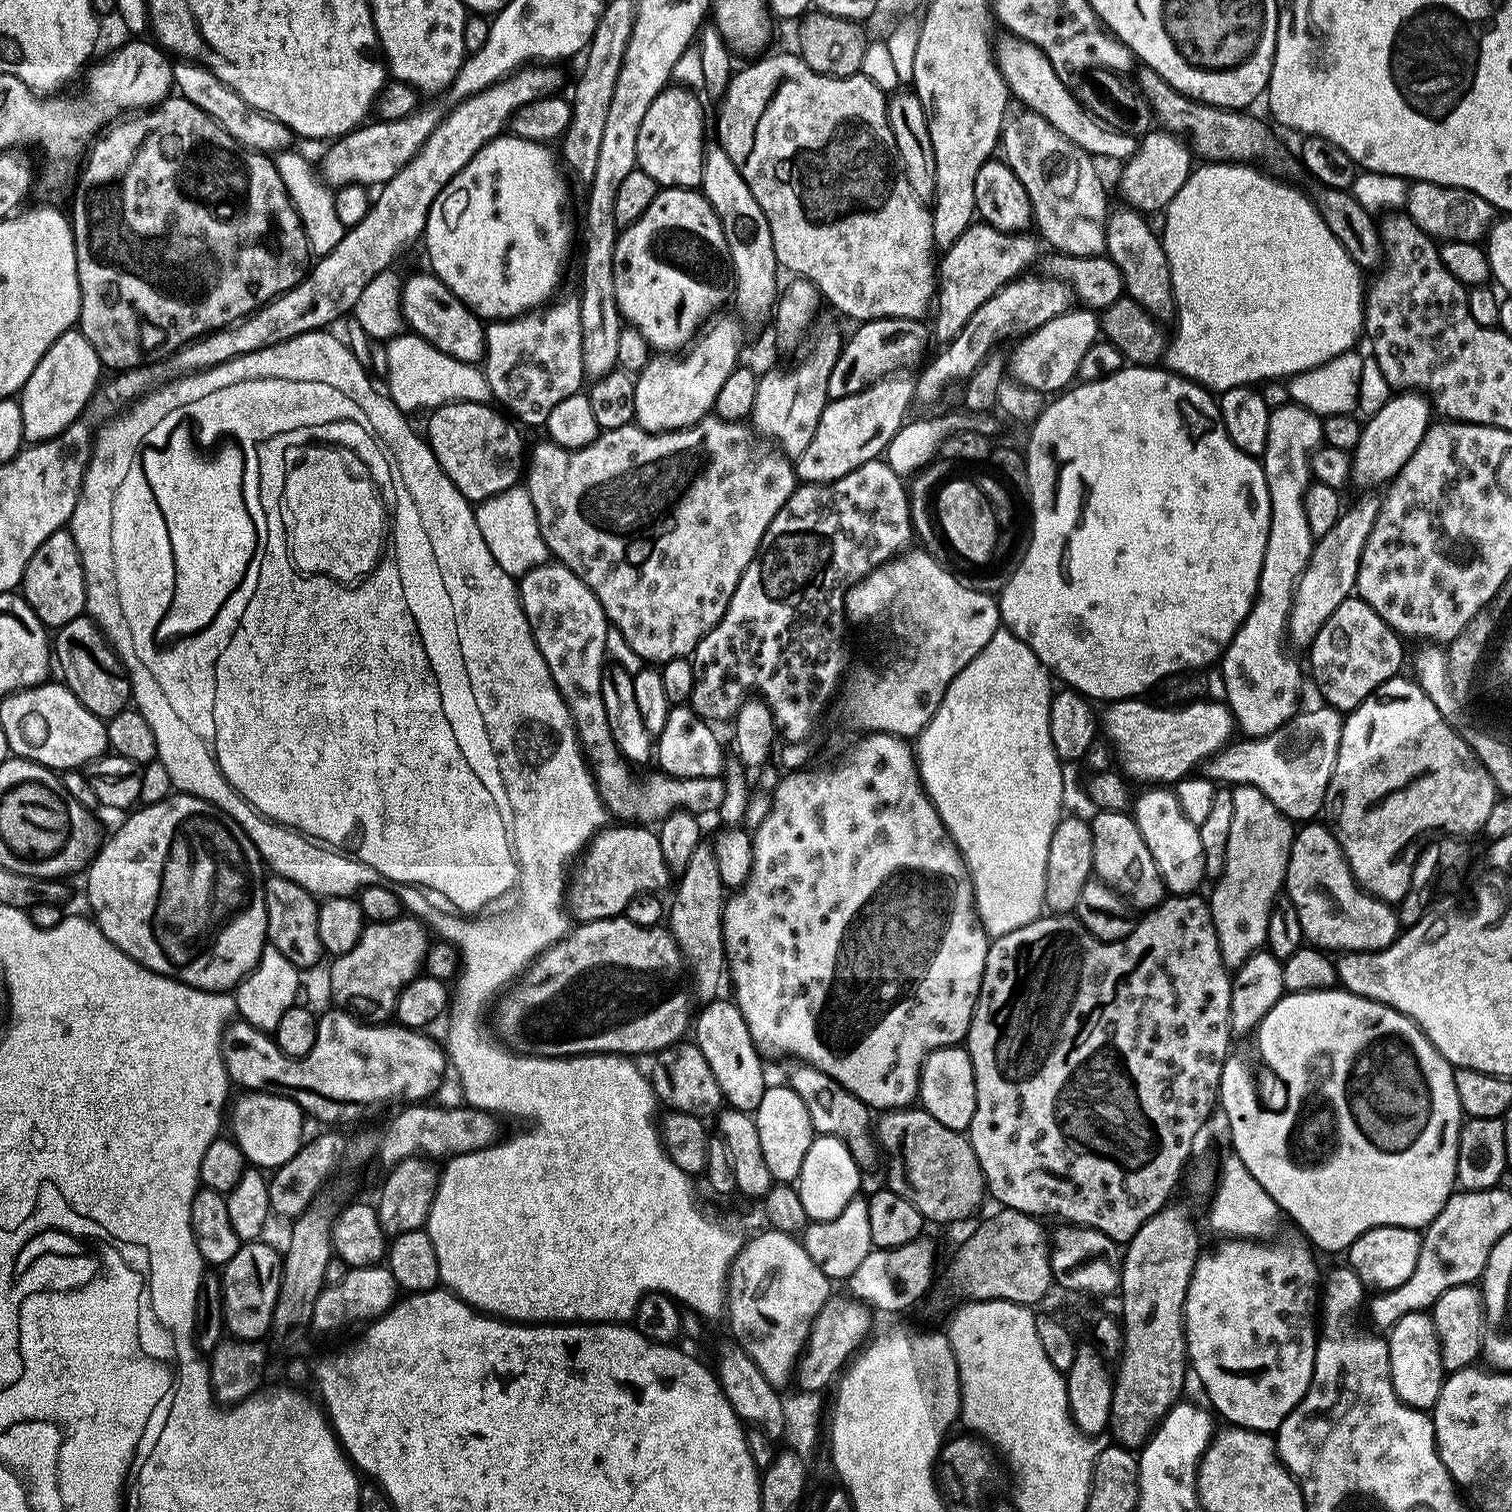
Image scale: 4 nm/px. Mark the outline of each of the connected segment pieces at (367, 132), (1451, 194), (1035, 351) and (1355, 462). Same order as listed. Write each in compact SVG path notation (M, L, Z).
M432 112L416 115L407 114L401 120L380 120L376 124L365 123L339 137L334 142L334 150L323 153L324 161L319 172L323 183L333 189L341 188L343 184L382 186L394 178L394 174L398 174L398 170L402 170L402 166L406 166L406 162L410 162L410 158L414 158L416 151L428 141L429 134L438 123L438 116Z
M1415 181L1409 187L1406 212L1428 236L1455 243L1481 241L1488 232L1487 222L1493 223L1496 218L1496 209L1493 205L1468 188L1452 188L1424 181Z
M1064 311L1062 315L1056 316L1021 339L1024 341L1012 352L1011 379L1016 384L1039 389L1045 394L1056 394L1073 383L1080 356L1098 340L1097 317L1091 311L1082 311L1084 312Z
M1396 394L1373 416L1367 417L1360 437L1350 452L1350 480L1360 488L1387 485L1410 458L1430 423L1430 404L1420 394Z

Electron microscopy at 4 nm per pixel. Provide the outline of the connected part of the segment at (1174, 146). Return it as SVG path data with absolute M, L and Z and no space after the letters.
M1149 130L1139 141L1135 154L1123 165L1124 173L1120 176L1120 192L1124 195L1125 202L1130 207L1137 208L1137 210L1132 210L1140 214L1156 211L1159 213L1161 210L1167 209L1174 194L1178 194L1178 190L1182 190L1182 186L1188 180L1189 172L1193 171L1194 163L1192 164L1192 160L1194 161L1193 153L1177 137L1163 130Z

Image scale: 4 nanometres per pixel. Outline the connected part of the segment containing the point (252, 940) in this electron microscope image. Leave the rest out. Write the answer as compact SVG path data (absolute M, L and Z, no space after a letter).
M169 794L162 802L137 807L113 832L116 833L109 840L107 837L103 841L102 847L86 869L88 906L94 923L102 930L102 934L106 934L106 938L110 938L110 942L117 944L127 956L133 956L138 963L146 965L151 972L183 980L194 988L201 988L203 992L223 993L225 990L235 989L236 985L260 963L260 956L264 953L268 940L268 915L264 901L266 865L261 860L254 842L250 842L250 838L242 830L242 826L238 826L238 822L234 822L232 816L226 815L221 808L215 808L208 800L197 796Z

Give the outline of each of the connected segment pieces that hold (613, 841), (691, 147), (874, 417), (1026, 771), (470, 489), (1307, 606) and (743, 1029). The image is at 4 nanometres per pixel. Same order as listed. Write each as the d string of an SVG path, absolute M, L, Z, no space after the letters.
M620 826L624 828L599 829L583 849L584 861L580 864L580 917L581 921L605 920L619 916L629 901L643 890L660 890L670 877L664 861L660 837L648 826Z
M667 86L661 89L653 101L650 102L642 124L638 126L638 150L636 151L636 163L643 172L650 174L657 185L664 188L691 188L701 187L704 178L704 108L700 100L695 96L693 89L688 86Z
M889 378L882 380L871 388L864 388L858 394L847 396L841 400L829 400L822 410L822 418L818 418L818 430L814 430L814 438L804 452L795 457L794 472L806 484L830 484L832 481L850 474L850 470L858 470L866 462L877 459L887 449L892 441L892 435L897 432L902 423L900 407L911 399L914 384L911 379Z
M997 630L988 644L951 680L938 710L923 732L919 733L916 742L917 767L920 770L921 783L940 812L944 824L947 825L952 839L968 865L980 919L989 935L994 938L1004 936L1010 930L1020 929L1039 919L1044 910L1046 858L1049 857L1050 838L1053 837L1064 810L1064 768L1057 758L1053 740L1050 738L1049 706L1054 695L1050 679L1051 673L1046 671L1027 643L1007 630Z
M453 400L440 405L439 408L431 409L428 416L428 432L426 439L432 447L432 453L438 458L450 482L458 486L458 490L469 502L487 500L490 496L496 496L499 492L515 485L516 480L521 479L522 465L526 460L526 448L524 452L524 440L520 432L503 416L503 411L495 412L493 405L488 402L477 402L475 400Z
M1372 500L1362 503L1350 512L1345 511L1336 525L1313 543L1308 565L1305 566L1304 573L1296 582L1296 590L1292 593L1292 611L1288 613L1286 625L1287 635L1292 635L1298 643L1311 645L1326 618L1334 614L1334 610L1343 600L1353 595L1362 550L1370 538L1377 511L1377 501Z
M723 998L707 1001L703 1007L700 1017L694 1020L694 1042L702 1050L702 1058L710 1062L710 1070L718 1082L723 1099L726 1104L728 1102L727 1107L737 1112L755 1113L766 1087L765 1061L750 1038L750 1030L742 1018L740 1008L731 999Z

